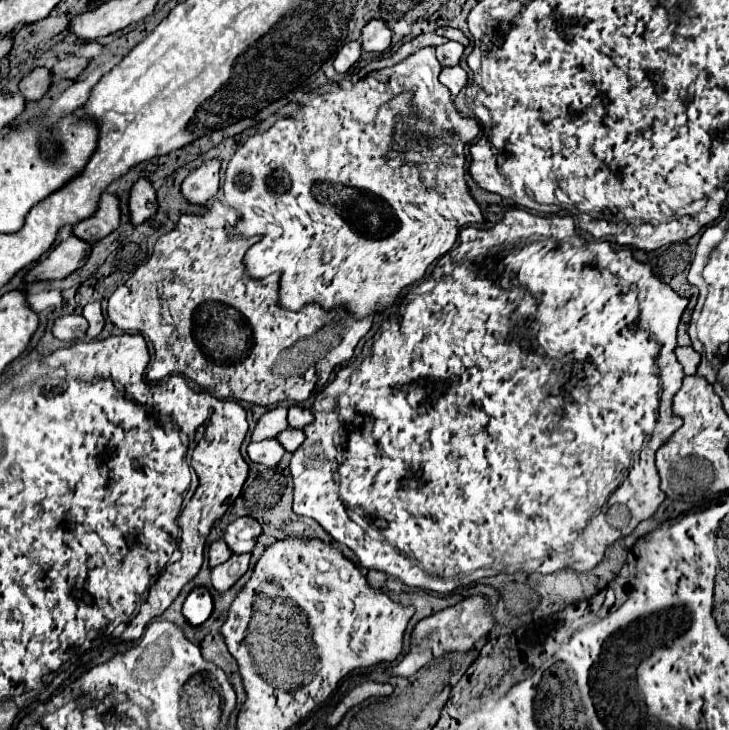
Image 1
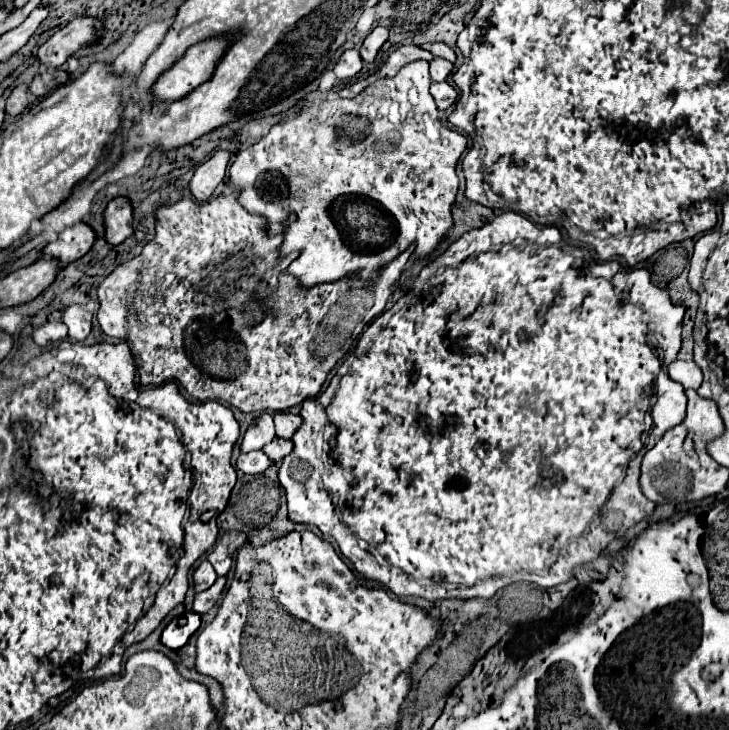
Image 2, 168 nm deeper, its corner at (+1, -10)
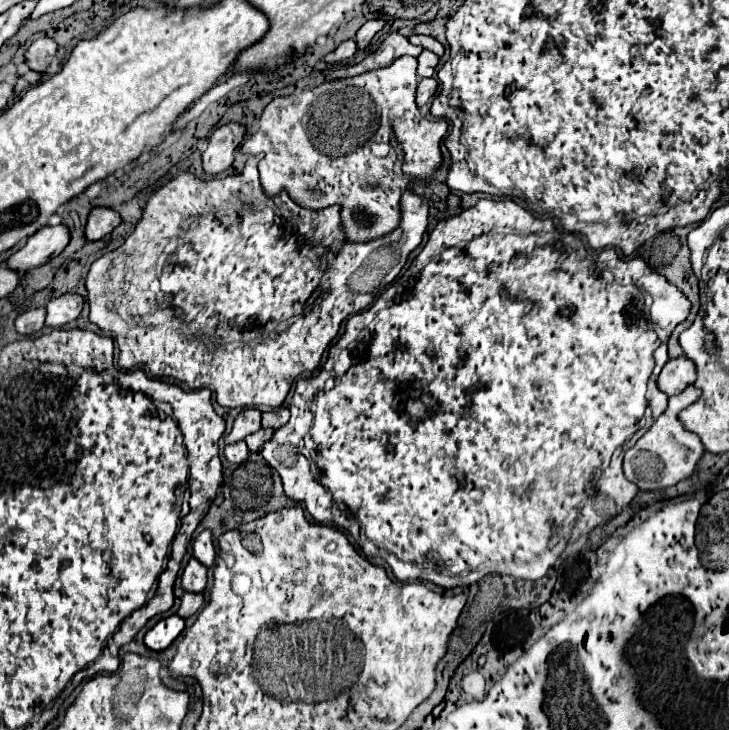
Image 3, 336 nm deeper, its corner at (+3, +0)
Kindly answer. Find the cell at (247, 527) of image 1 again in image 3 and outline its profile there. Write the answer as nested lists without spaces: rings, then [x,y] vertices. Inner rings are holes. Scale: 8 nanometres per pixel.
[[[202,530],[196,538],[194,538],[194,546],[192,546],[192,554],[194,558],[198,558],[204,566],[212,568],[216,562],[216,548],[212,542],[212,530]]]

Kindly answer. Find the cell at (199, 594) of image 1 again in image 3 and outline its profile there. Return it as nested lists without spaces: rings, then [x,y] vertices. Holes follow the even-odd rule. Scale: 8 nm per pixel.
[[[170,614],[170,616],[162,618],[152,630],[148,630],[144,642],[150,650],[164,650],[178,638],[178,634],[184,630],[184,626],[186,626],[184,618],[180,618],[178,614]]]

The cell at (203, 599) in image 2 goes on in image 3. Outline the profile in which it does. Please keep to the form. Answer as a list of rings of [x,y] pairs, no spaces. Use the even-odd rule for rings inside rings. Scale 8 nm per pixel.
[[[186,592],[182,596],[182,604],[178,608],[178,616],[188,618],[188,616],[196,614],[202,606],[204,606],[204,596],[200,592]]]

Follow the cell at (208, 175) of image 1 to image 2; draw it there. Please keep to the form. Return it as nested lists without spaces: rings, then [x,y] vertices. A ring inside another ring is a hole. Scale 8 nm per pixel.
[[[218,150],[210,160],[206,160],[192,176],[190,180],[190,190],[194,194],[196,200],[210,200],[210,196],[214,194],[216,186],[224,180],[226,176],[226,166],[230,160],[230,152],[228,150]]]

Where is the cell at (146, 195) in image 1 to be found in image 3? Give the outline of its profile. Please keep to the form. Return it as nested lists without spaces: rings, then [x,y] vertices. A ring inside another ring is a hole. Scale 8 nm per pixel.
[[[96,206],[90,212],[88,222],[86,222],[86,238],[88,240],[100,240],[100,238],[108,236],[120,222],[122,222],[122,218],[114,208]]]

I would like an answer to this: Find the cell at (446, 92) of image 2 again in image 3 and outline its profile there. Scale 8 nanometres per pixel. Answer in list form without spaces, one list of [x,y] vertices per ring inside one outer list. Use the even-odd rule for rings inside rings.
[[[422,78],[420,84],[418,84],[418,100],[416,102],[420,106],[426,106],[436,96],[436,90],[438,90],[436,78]]]

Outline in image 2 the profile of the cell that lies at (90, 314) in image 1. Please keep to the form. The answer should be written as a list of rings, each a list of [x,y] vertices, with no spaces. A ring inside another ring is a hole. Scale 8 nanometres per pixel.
[[[70,304],[62,314],[62,322],[68,326],[68,338],[82,342],[92,330],[92,312],[84,306]]]

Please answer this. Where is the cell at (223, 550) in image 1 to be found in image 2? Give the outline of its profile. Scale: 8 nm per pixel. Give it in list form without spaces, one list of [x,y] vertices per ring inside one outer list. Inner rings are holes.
[[[202,560],[200,562],[200,566],[192,574],[192,580],[194,580],[194,590],[196,592],[204,592],[206,588],[210,588],[216,582],[216,572],[210,566],[208,560]]]

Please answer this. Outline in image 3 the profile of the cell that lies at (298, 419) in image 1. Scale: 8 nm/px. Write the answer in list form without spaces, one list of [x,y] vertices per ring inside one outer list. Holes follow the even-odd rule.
[[[276,408],[270,412],[262,414],[262,428],[280,428],[290,420],[290,410],[288,408]]]

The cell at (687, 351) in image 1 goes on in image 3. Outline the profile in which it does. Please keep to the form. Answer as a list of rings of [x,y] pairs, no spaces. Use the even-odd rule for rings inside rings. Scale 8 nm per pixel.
[[[678,356],[664,364],[658,376],[658,386],[668,396],[672,396],[672,394],[680,394],[694,380],[696,380],[696,364],[686,356]]]

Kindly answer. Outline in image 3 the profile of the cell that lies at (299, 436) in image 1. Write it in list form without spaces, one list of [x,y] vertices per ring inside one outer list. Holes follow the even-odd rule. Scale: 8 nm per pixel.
[[[262,428],[260,432],[254,432],[252,436],[248,436],[248,438],[246,438],[246,444],[248,444],[250,452],[260,450],[268,440],[272,440],[272,434],[274,434],[272,428]]]

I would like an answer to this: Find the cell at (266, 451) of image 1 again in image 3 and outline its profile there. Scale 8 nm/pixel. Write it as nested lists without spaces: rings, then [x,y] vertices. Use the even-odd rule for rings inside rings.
[[[242,440],[242,442],[236,442],[236,444],[230,444],[230,446],[226,446],[226,450],[224,450],[224,456],[226,456],[226,460],[228,460],[228,462],[242,464],[242,462],[244,462],[244,460],[250,456],[250,450],[248,450],[246,442]]]

